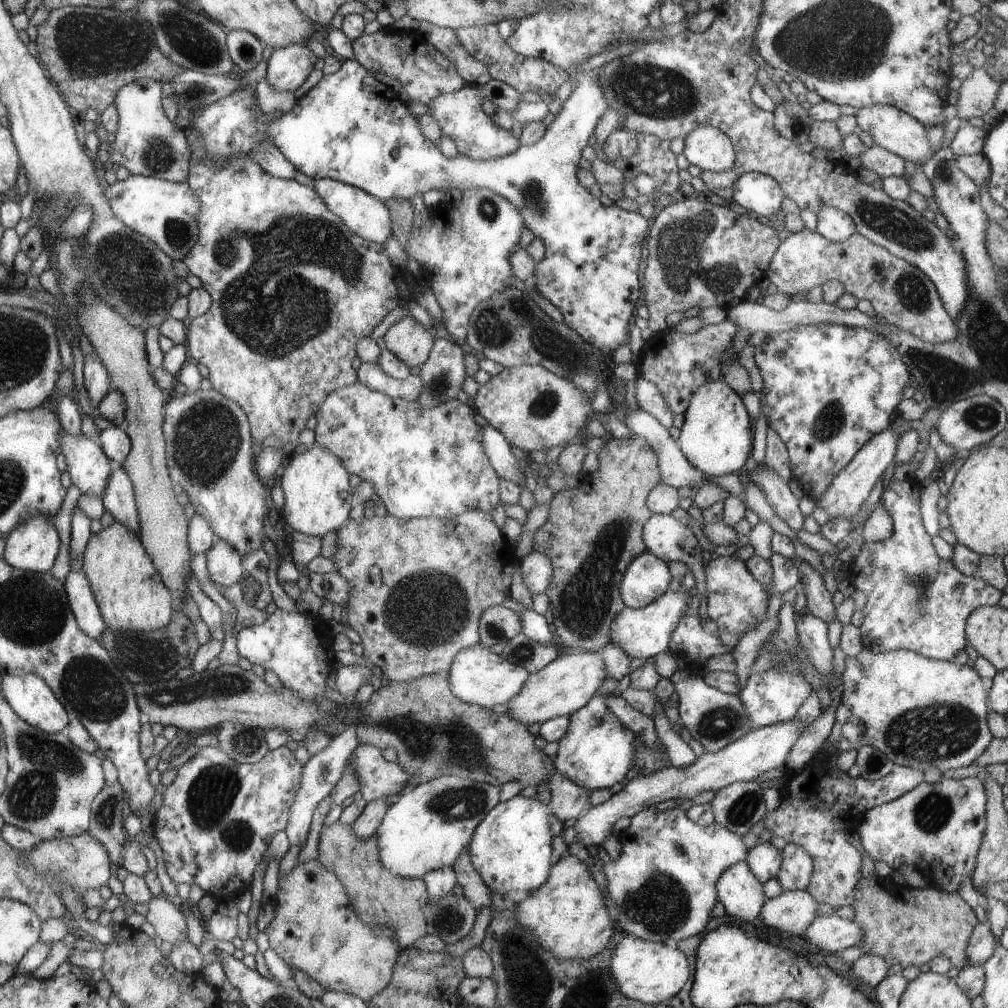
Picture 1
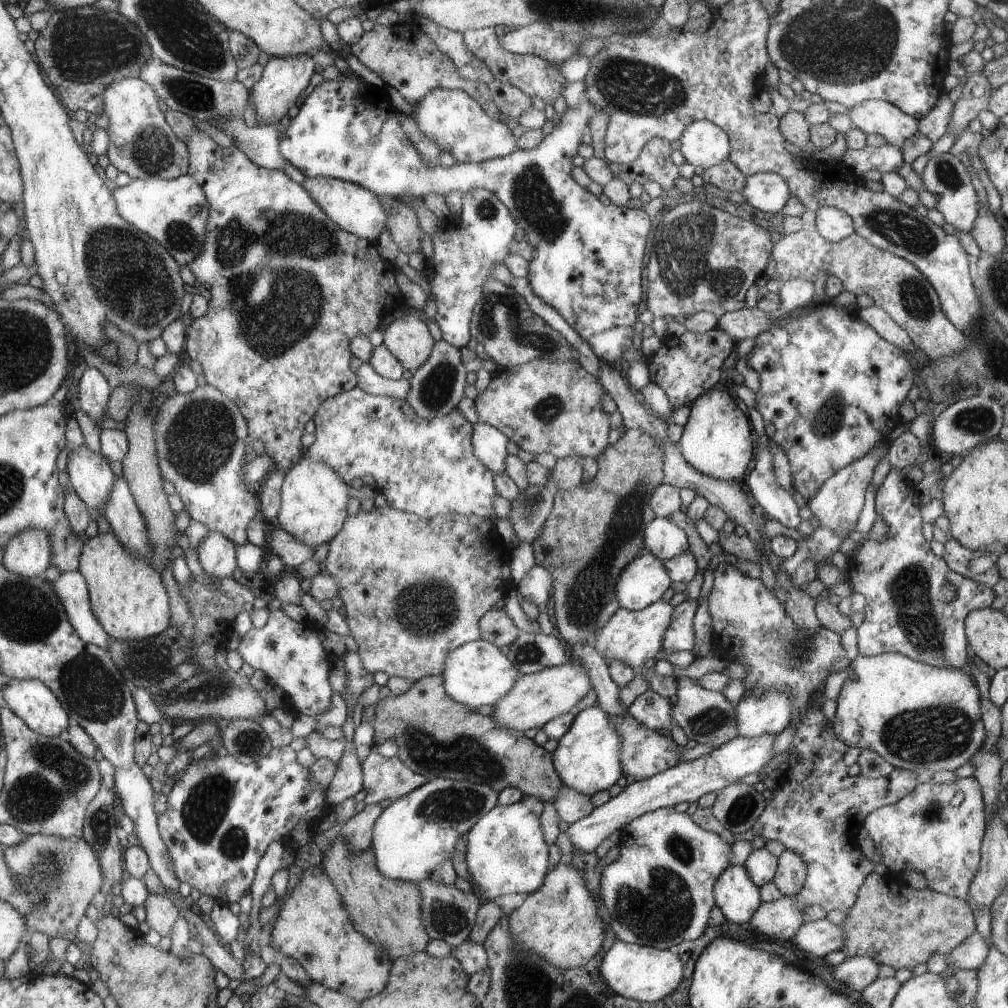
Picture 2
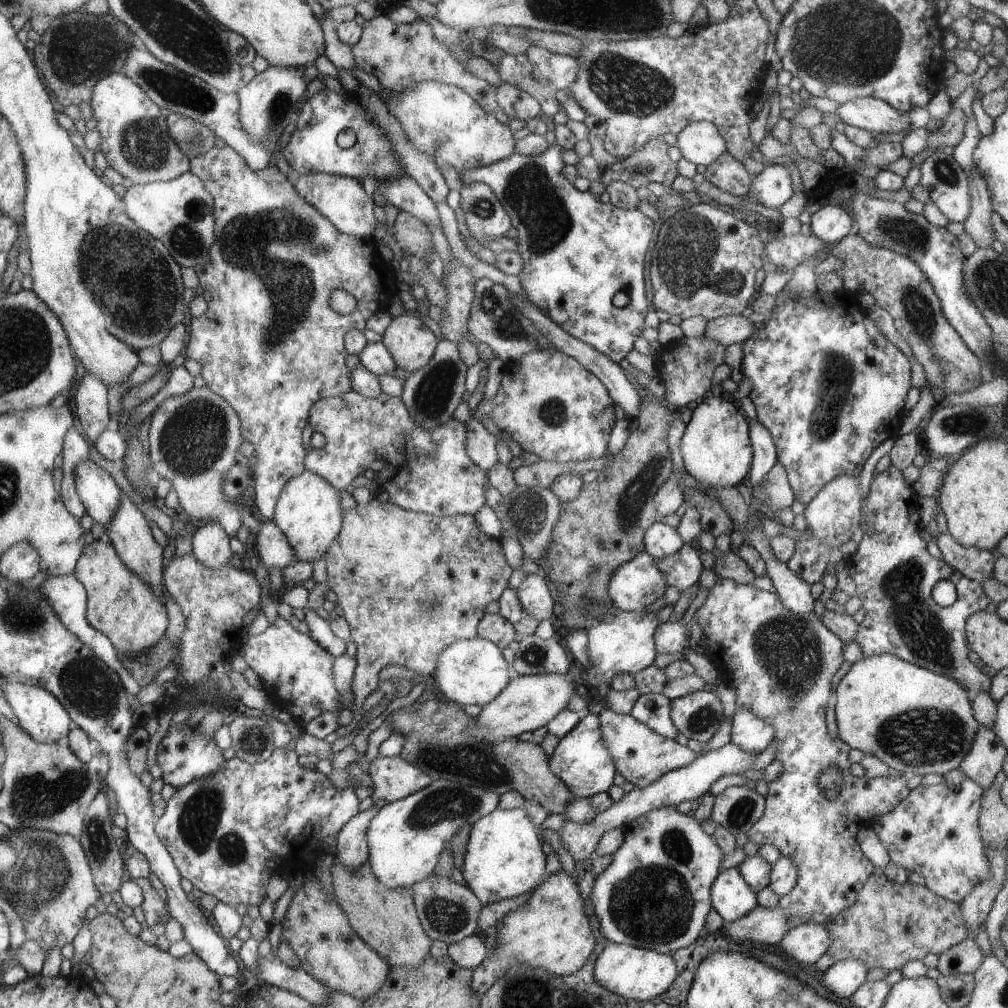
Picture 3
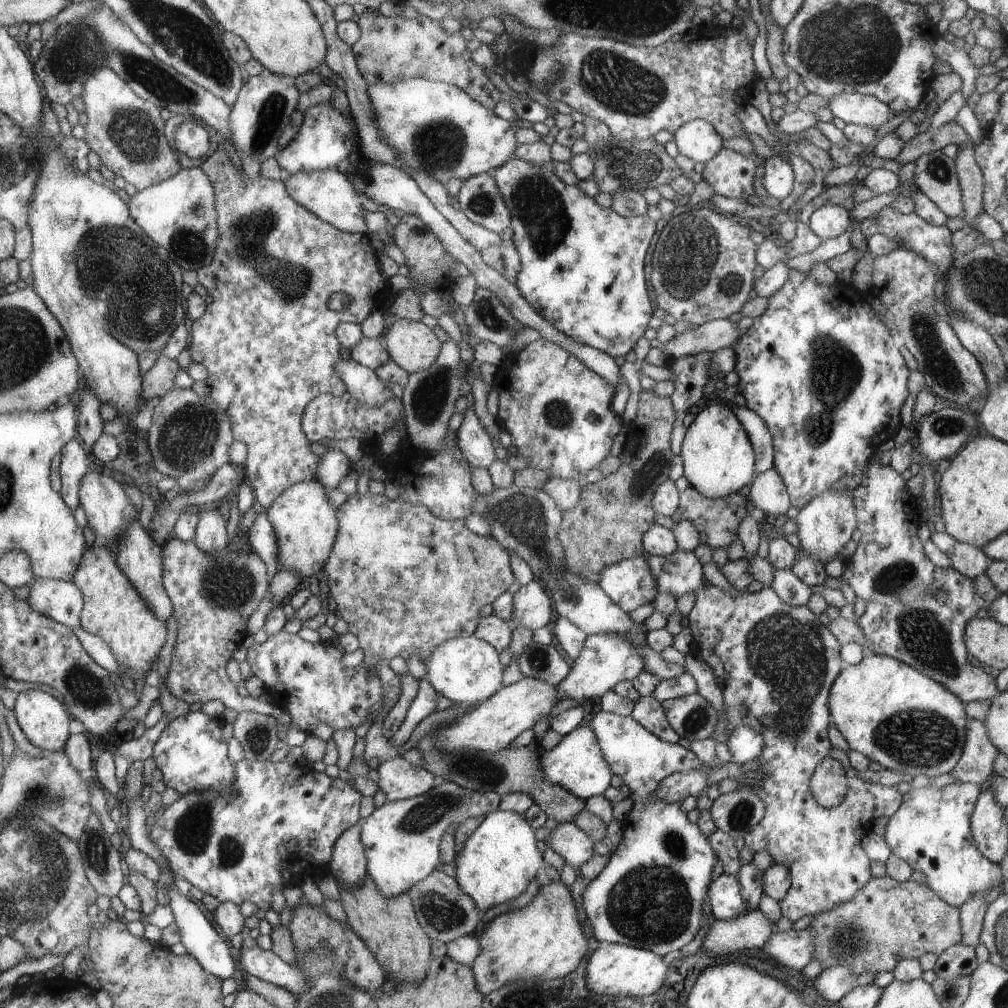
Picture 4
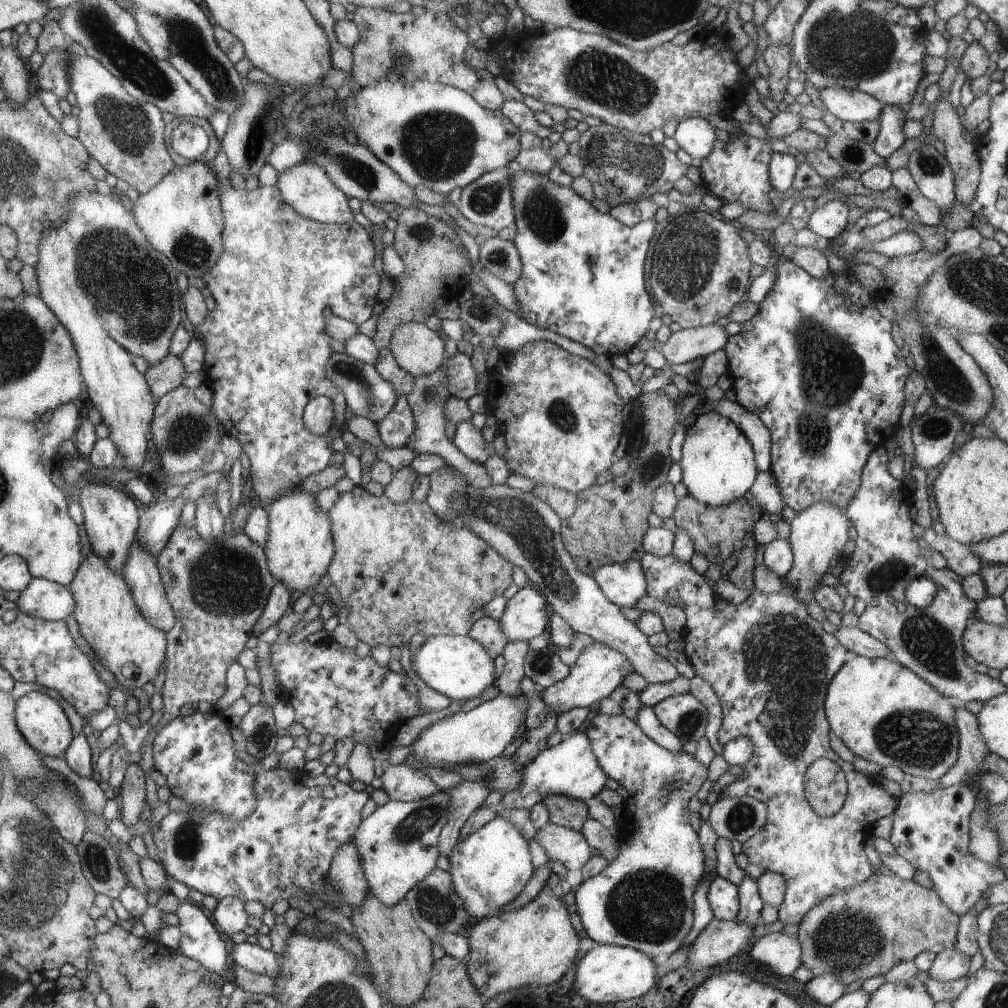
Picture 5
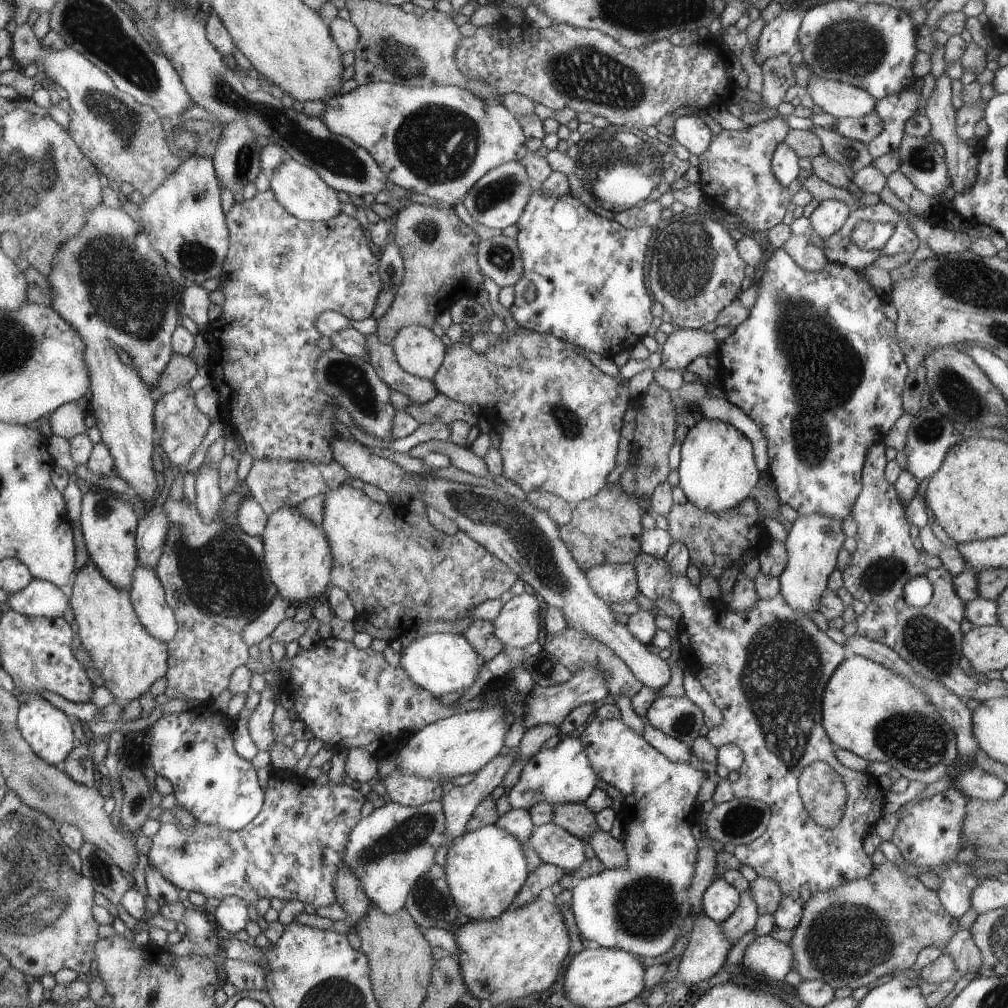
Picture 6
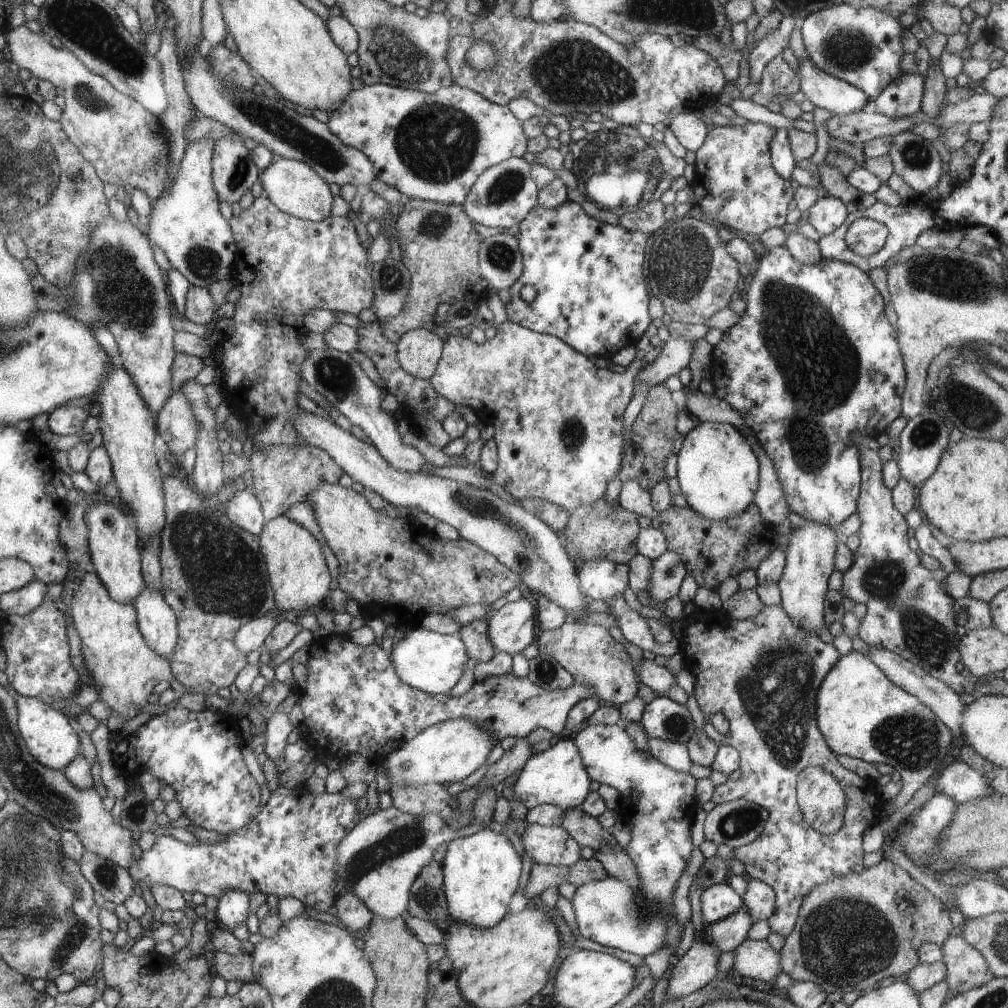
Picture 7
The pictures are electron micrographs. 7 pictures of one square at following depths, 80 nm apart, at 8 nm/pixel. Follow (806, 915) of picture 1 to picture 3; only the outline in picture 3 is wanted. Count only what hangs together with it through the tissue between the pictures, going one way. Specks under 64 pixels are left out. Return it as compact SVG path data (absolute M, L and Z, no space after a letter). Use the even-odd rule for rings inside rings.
M757 904L746 916L723 924L720 930L733 943L767 944L772 948L777 946L790 927L780 906L767 909Z

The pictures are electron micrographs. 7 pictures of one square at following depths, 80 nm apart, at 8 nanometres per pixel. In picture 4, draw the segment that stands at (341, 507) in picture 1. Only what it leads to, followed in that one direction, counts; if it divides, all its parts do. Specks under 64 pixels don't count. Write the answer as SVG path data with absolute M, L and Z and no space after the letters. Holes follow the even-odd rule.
M316 479L302 481L290 487L266 510L266 516L274 527L278 545L278 570L297 573L306 585L332 556L332 544L337 540L338 519L334 505L326 498L326 487Z

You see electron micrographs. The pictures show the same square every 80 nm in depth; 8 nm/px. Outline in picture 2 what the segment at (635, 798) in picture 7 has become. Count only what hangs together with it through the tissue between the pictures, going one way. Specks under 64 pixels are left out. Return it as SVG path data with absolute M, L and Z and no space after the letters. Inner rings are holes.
M632 715L609 716L609 721L621 740L620 762L624 776L632 776L635 781L664 772L681 762L681 746L674 742L671 735L652 730L637 721ZM674 807L661 808L654 812L643 814L624 826L621 829L621 834L621 842L618 844L620 846L619 858L604 866L602 880L600 881L600 891L597 895L597 900L608 908L612 919L606 927L612 928L616 940L660 950L670 950L673 946L686 941L696 940L699 936L702 936L706 927L710 924L710 911L715 906L713 893L715 880L724 872L724 869L729 864L729 854L731 853L729 844L725 843L716 833L700 828L688 813L677 812Z

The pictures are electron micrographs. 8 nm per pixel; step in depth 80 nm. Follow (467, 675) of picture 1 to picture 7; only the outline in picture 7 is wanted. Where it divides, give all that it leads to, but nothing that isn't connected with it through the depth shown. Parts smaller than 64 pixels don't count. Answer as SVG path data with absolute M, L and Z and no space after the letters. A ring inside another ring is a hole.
M411 629L391 652L391 661L402 682L425 693L449 693L460 680L464 667L471 663L462 639L457 635L443 635L423 629Z

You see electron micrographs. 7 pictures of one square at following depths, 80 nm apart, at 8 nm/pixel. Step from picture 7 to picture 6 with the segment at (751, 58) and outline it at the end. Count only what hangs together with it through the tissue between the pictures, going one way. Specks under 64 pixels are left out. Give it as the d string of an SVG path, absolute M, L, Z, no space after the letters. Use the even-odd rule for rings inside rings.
M782 9L782 12L780 12L780 15L775 20L772 20L767 26L764 25L759 40L757 41L757 48L753 52L754 62L758 66L761 67L763 62L772 56L793 52L798 42L802 17L798 11L785 11Z

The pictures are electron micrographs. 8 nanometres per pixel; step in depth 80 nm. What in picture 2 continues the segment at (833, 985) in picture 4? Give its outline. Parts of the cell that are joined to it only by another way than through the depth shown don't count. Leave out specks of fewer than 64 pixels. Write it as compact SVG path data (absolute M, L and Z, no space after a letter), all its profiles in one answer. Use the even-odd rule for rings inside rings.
M852 957L833 968L833 977L850 990L861 992L877 979L879 966L871 958Z

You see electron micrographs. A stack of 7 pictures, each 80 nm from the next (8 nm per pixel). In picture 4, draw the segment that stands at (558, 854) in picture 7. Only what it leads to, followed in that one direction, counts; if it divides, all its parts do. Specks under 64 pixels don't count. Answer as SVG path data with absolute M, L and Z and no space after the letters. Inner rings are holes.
M560 823L549 831L550 837L545 841L548 848L560 854L565 864L569 864L575 870L595 854L595 842L574 823Z

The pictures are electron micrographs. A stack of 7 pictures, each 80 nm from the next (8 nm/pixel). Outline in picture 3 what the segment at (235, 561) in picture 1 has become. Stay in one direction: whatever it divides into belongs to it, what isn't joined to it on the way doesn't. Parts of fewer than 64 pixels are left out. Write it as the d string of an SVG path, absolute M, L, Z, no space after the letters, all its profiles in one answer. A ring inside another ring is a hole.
M216 521L198 524L192 539L192 548L194 556L208 568L223 567L232 558L230 536Z

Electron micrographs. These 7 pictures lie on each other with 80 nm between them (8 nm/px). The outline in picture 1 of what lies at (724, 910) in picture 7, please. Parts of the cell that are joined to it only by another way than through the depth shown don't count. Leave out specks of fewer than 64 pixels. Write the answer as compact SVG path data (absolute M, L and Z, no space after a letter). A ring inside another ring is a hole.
M745 861L727 868L717 880L715 889L725 914L744 922L756 920L767 901L762 882Z

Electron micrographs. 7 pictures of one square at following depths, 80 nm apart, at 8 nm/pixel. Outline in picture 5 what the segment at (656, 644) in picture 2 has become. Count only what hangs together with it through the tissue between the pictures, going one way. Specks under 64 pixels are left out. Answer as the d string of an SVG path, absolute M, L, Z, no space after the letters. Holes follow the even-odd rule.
M593 640L570 667L569 675L543 689L541 697L548 708L548 714L560 716L573 708L590 707L594 702L609 697L614 689L620 686L622 679L628 673L634 672L624 655L604 643Z

